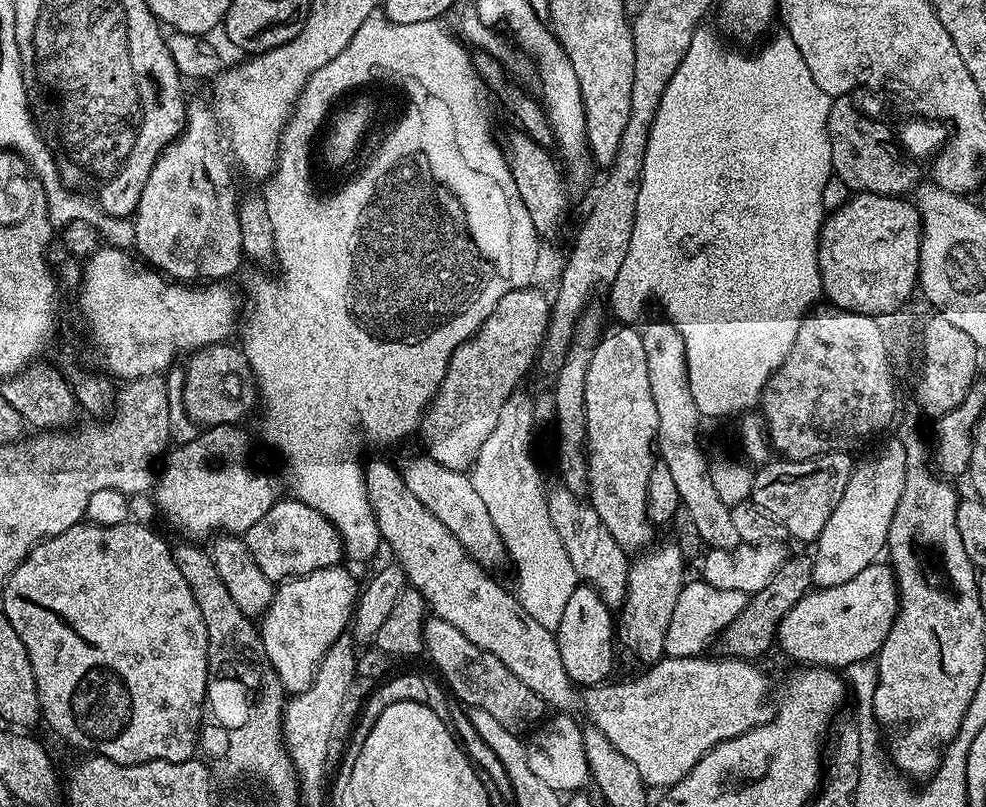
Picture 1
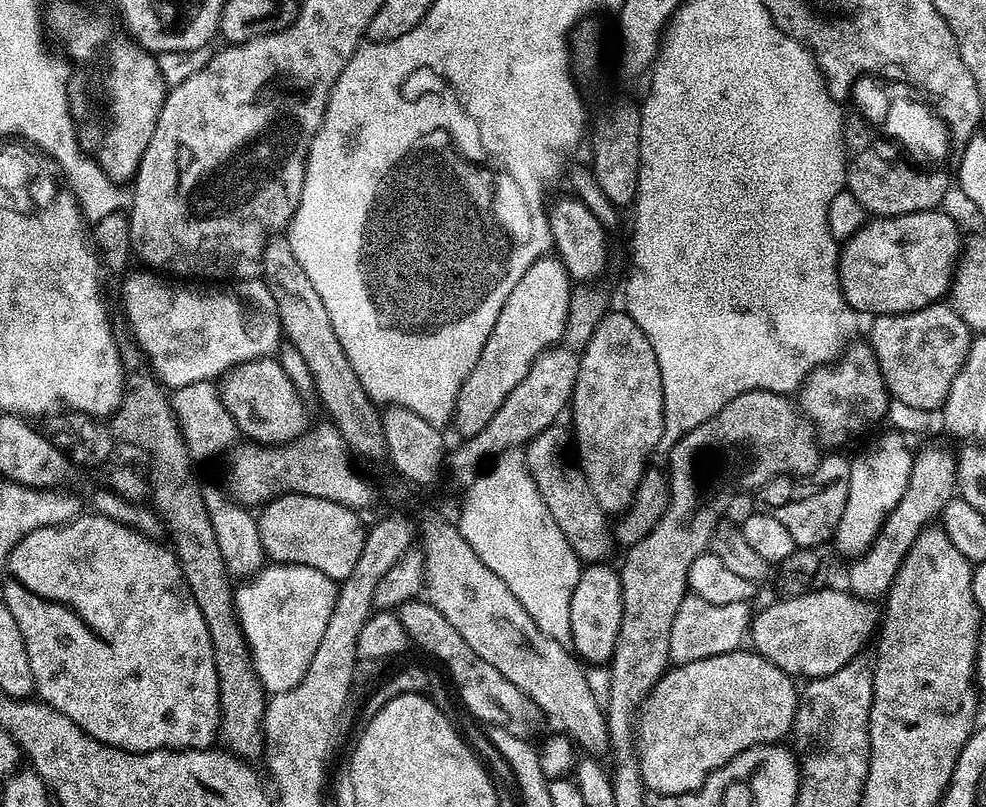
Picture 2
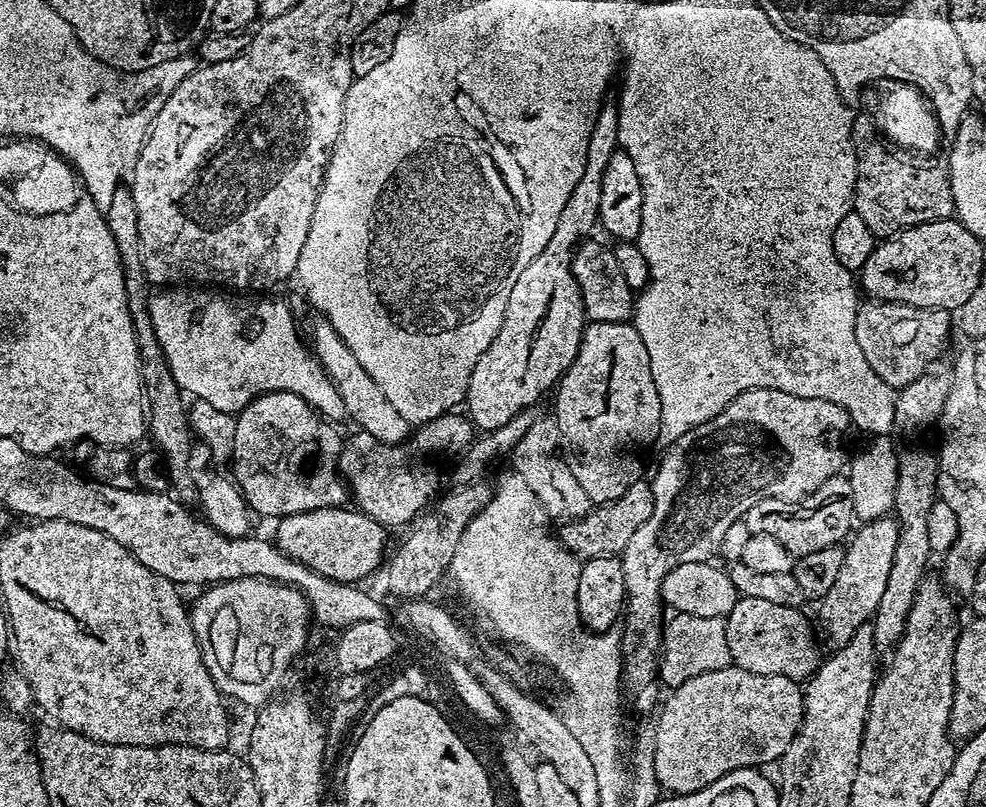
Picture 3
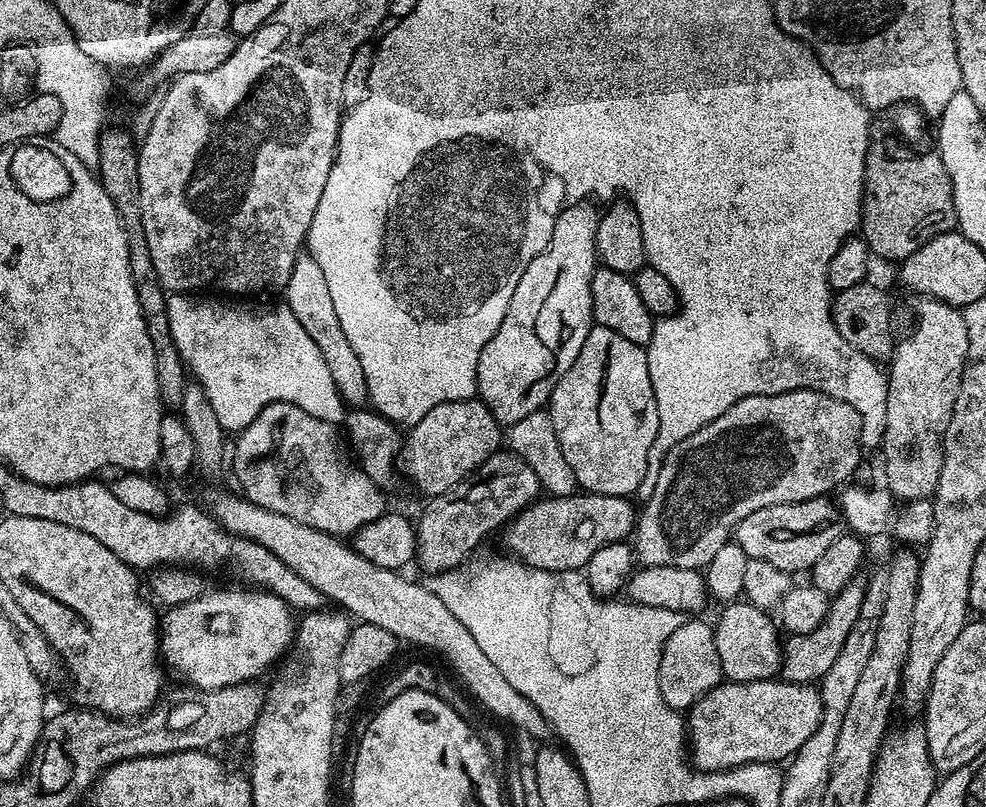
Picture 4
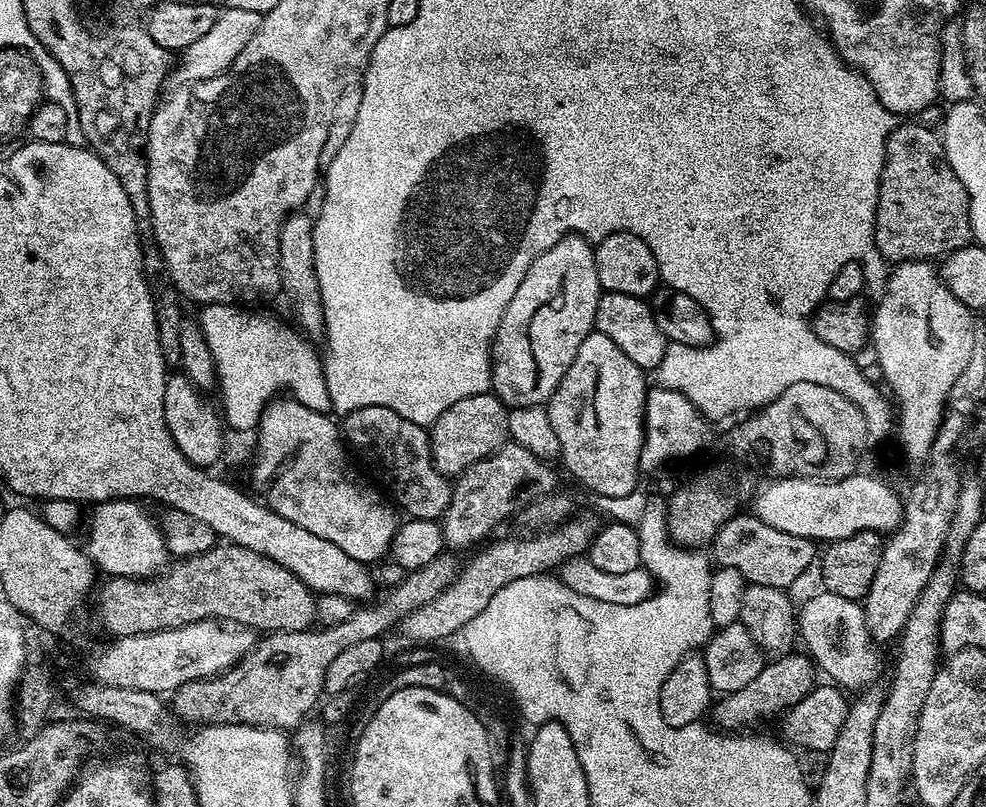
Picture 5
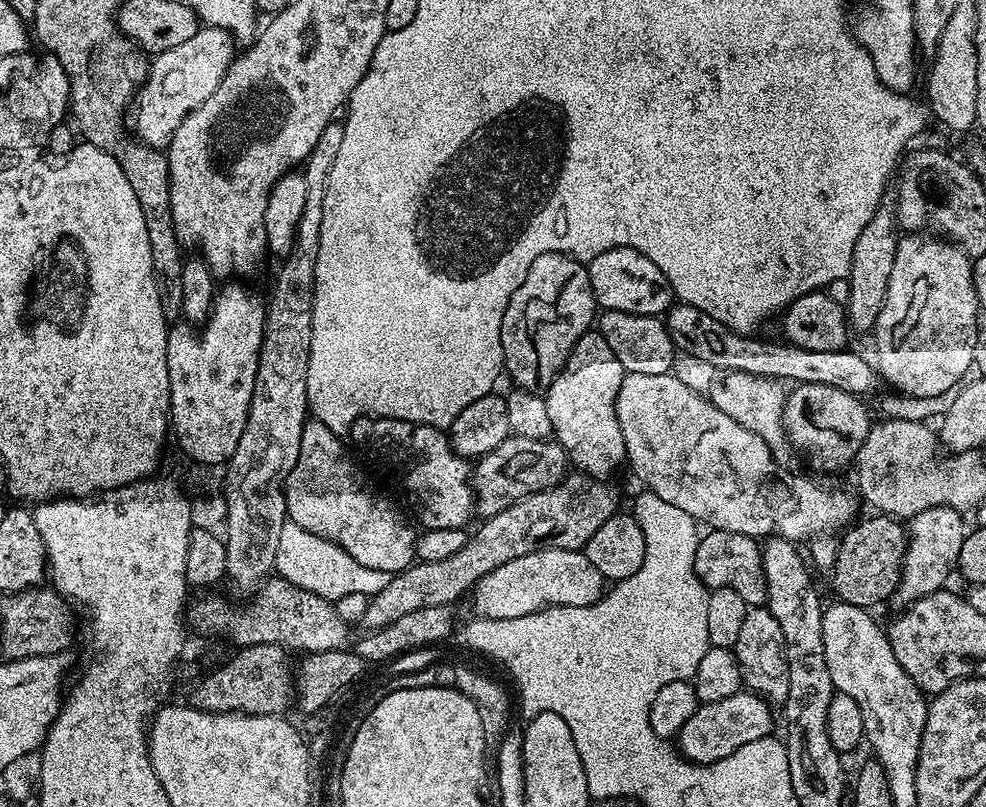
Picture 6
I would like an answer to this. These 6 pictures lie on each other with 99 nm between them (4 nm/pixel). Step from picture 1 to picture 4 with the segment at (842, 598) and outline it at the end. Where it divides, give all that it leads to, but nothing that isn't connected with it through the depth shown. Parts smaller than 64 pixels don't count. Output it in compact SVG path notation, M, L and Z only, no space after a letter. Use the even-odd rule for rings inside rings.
M747 602L729 603L723 610L720 621L715 621L714 631L724 680L737 684L773 679L780 671L782 659L782 635L777 621L773 617L772 621L765 609Z

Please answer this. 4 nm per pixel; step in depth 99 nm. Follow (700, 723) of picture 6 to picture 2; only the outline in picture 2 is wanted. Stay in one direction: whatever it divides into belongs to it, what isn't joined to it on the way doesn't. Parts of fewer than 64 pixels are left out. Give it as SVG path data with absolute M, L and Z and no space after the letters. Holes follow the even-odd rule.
M932 444L921 452L917 451L912 458L906 494L902 494L898 506L894 506L894 510L880 527L880 533L876 535L874 543L849 563L852 565L848 568L847 591L869 602L875 601L875 596L887 597L888 588L894 582L914 538L918 538L922 529L933 523L934 516L939 517L943 513L946 502L950 502L957 492L956 452L943 448L940 444Z

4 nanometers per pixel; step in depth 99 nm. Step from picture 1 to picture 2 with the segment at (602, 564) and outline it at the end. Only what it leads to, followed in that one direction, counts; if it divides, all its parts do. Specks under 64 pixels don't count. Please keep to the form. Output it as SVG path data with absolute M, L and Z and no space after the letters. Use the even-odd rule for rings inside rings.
M559 423L551 424L549 428L542 430L542 434L528 441L524 461L528 463L534 486L538 486L538 494L542 494L542 502L546 502L546 510L554 514L554 522L558 522L558 530L566 534L566 542L570 542L572 551L585 565L598 564L607 561L612 548L614 549L610 516L602 510L602 506L598 506L594 490L590 490L584 473L570 455L569 429L560 427Z

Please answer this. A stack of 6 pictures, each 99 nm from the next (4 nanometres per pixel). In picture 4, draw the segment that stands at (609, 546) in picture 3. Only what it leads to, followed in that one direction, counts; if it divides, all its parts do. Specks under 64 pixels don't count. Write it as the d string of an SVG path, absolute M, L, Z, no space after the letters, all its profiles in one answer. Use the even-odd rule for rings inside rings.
M589 492L537 499L512 517L510 523L503 529L502 535L505 546L512 551L509 553L521 564L528 564L531 568L547 572L580 572L587 569L590 558L598 550L602 550L602 546L625 543L635 533L637 523L638 508L629 497L603 496Z

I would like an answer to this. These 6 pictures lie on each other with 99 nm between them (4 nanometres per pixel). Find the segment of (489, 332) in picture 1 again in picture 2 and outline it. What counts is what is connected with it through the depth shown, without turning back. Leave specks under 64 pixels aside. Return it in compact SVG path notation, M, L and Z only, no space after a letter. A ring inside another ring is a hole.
M548 259L534 261L530 270L518 278L518 286L510 290L510 298L506 298L498 322L494 322L486 346L482 346L482 358L478 358L474 370L470 370L466 382L462 382L454 417L454 428L460 431L461 437L478 434L478 430L498 414L498 406L506 402L510 390L526 378L526 370L530 370L534 361L562 338L573 285L559 259Z

